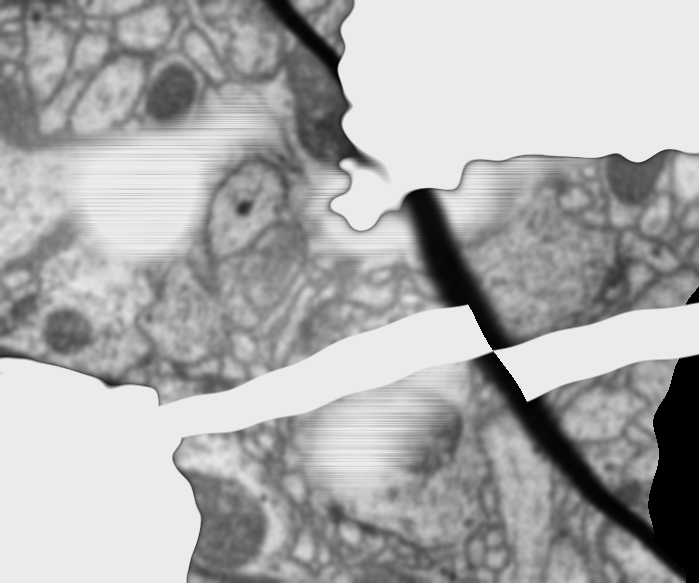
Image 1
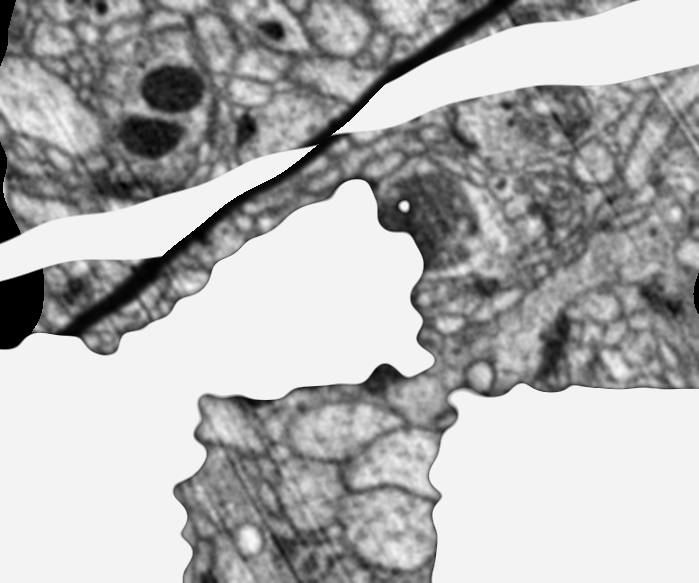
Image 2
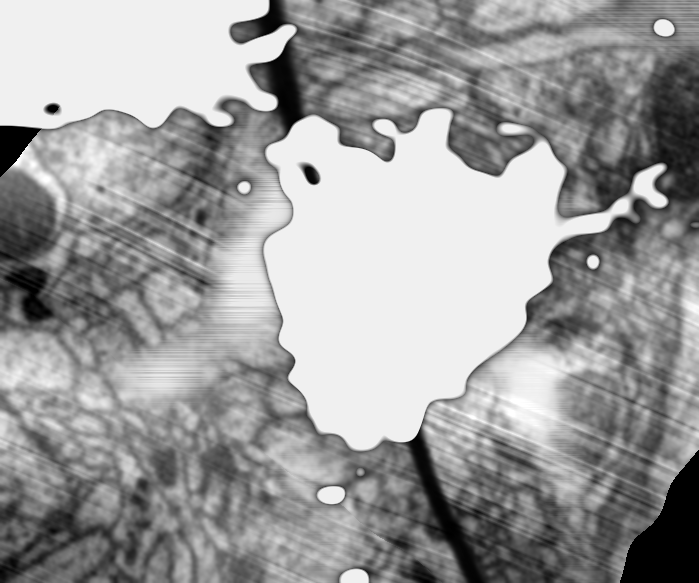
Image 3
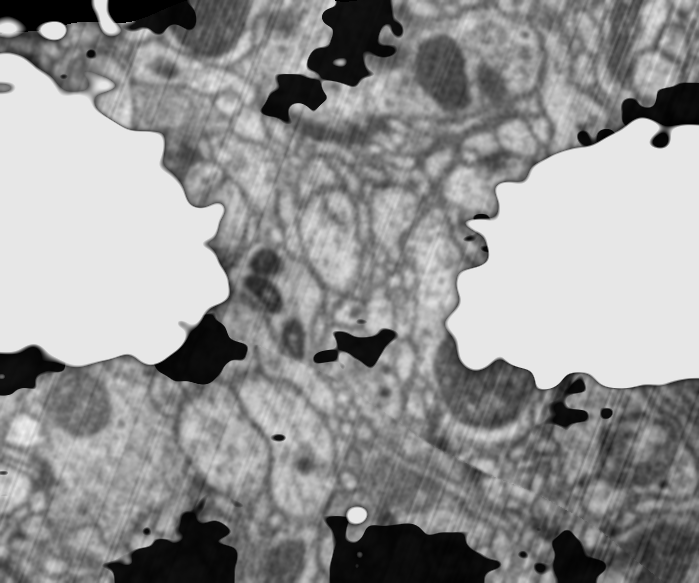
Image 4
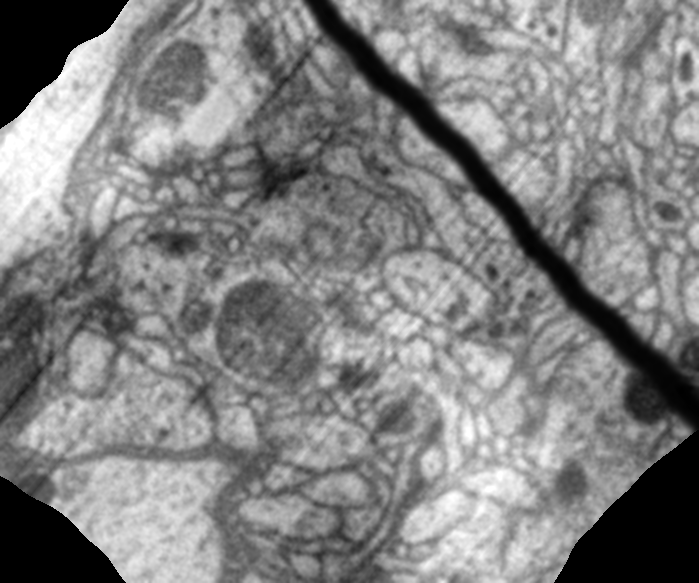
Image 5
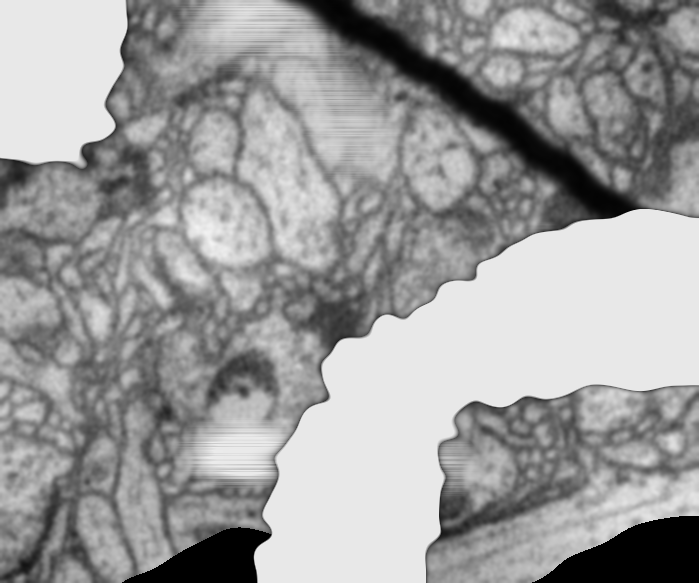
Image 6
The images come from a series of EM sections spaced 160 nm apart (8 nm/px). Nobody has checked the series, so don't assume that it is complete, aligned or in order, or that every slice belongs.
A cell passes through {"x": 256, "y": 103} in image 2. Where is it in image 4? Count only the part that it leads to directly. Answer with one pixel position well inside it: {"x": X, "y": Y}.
{"x": 514, "y": 136}

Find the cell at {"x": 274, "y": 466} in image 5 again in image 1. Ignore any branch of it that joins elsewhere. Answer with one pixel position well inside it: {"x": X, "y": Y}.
{"x": 55, "y": 117}

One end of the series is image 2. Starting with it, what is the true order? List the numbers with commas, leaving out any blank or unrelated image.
2, 4, 3, 5, 6, 1

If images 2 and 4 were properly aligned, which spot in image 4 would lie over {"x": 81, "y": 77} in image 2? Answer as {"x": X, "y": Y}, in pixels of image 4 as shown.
{"x": 466, "y": 3}

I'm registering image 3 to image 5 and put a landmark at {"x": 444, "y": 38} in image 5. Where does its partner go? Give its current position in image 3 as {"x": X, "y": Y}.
{"x": 345, "y": 558}

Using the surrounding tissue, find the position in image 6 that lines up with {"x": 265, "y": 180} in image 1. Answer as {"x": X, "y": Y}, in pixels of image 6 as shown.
{"x": 427, "y": 154}

